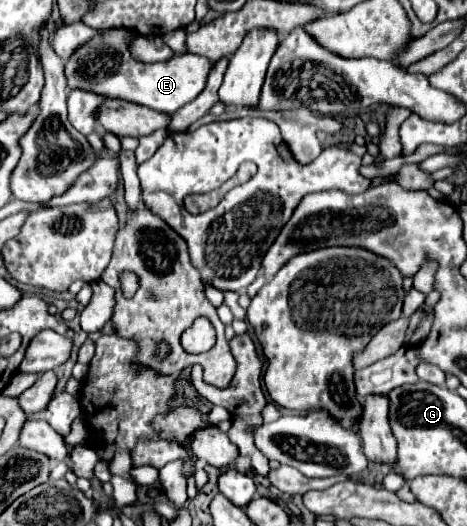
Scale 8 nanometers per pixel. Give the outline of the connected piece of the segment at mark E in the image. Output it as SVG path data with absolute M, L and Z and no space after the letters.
M117 28L103 36L95 36L91 42L81 46L65 64L69 88L91 90L107 98L125 98L129 102L139 102L141 106L163 110L167 114L177 112L203 92L211 70L209 58L187 52L177 54L165 62L135 62L127 50L131 36L133 34L129 30Z

